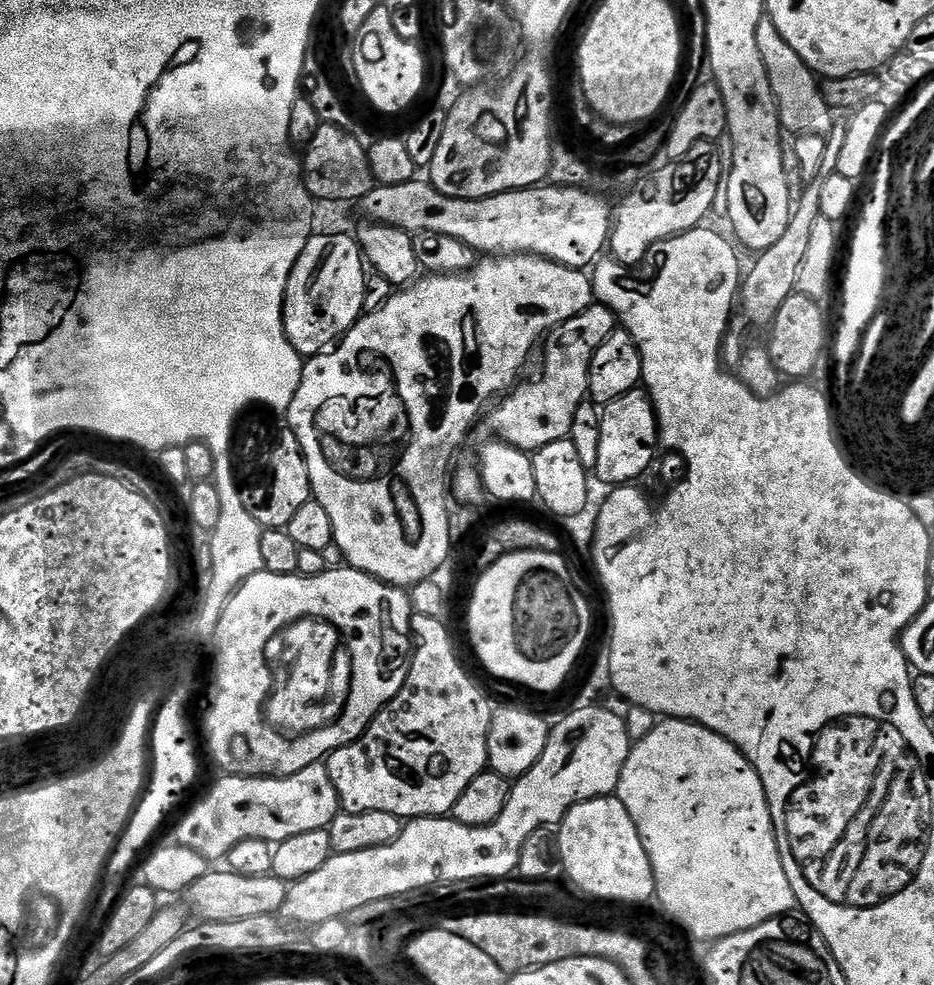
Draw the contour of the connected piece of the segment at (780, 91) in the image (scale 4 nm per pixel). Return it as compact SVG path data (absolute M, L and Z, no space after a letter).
M767 18L758 26L758 54L768 71L770 86L776 95L776 106L780 109L780 123L797 134L816 134L824 136L829 133L834 123L833 109L824 100L824 94L817 77L804 59L792 49L778 34L778 26Z

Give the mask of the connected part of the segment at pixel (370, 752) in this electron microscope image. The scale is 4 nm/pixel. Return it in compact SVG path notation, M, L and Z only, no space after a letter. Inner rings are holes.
M413 615L412 635L414 637L414 651L410 657L408 665L408 677L404 683L404 689L395 696L392 701L385 706L380 713L370 722L370 726L352 744L347 744L345 748L334 750L326 757L330 782L334 782L334 790L338 790L340 807L350 814L362 814L370 810L382 810L382 814L394 814L400 817L401 821L420 820L423 816L447 817L453 806L462 798L462 790L478 778L478 774L488 768L488 731L494 711L494 704L484 697L484 692L464 673L464 668L460 665L460 660L456 657L456 648L452 645L452 636L448 633L447 623L438 618L428 618L426 616Z

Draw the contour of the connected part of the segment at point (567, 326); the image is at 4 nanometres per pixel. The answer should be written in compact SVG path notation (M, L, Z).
M594 302L582 310L582 314L563 320L552 329L542 344L544 373L533 384L521 383L511 389L491 409L490 415L496 420L495 435L529 454L542 446L550 446L550 442L568 439L574 410L578 410L588 396L588 375L594 350L598 350L598 346L602 346L617 327L615 314L605 304Z

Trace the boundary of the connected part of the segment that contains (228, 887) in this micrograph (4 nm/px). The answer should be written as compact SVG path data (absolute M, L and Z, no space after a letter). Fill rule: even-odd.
M209 870L186 893L187 907L197 912L201 921L210 923L239 922L246 918L261 917L262 915L276 916L283 909L288 893L289 881L280 880L277 876L243 876L231 870L216 872Z

